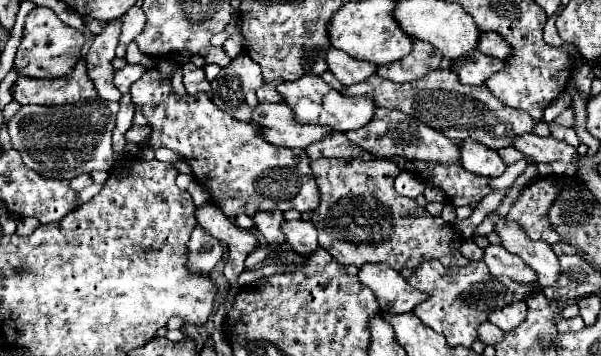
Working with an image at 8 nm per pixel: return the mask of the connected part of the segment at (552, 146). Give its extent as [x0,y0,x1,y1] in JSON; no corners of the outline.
[513,132,575,176]

